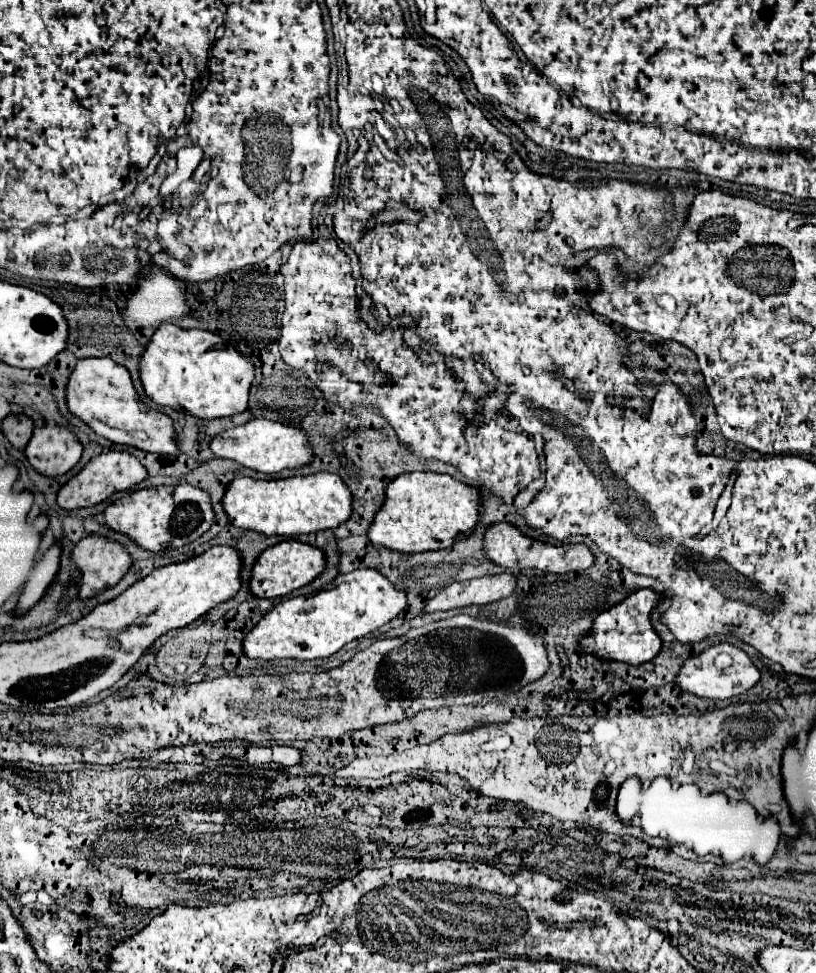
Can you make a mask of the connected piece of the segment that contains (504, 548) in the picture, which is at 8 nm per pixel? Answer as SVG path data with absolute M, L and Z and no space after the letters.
M494 523L486 531L486 541L484 541L484 551L490 561L496 565L502 565L506 569L540 569L548 573L568 573L568 571L582 571L594 565L594 555L588 545L584 543L562 543L562 545L552 545L546 541L536 541L528 535L524 535L518 527L512 523Z

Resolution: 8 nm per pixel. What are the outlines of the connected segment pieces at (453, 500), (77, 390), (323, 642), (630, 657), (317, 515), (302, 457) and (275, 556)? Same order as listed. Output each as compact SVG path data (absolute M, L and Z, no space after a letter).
M402 473L386 487L386 501L370 525L368 537L374 545L404 553L446 549L454 545L456 537L476 527L480 521L480 509L480 489L462 483L452 475Z
M78 359L76 369L70 375L66 387L68 409L78 415L88 427L92 427L98 435L106 437L112 443L122 443L136 447L146 453L160 455L178 455L178 443L174 437L174 421L162 411L150 409L138 397L130 373L126 367L116 361L104 359Z
M378 569L340 573L324 591L312 597L292 597L278 603L244 637L248 657L260 659L322 659L346 643L372 633L406 609L406 593L396 589Z
M640 589L640 591L632 593L630 597L626 597L624 601L620 601L618 605L614 605L612 609L604 611L596 617L590 635L586 635L580 641L582 649L586 653L594 653L600 659L624 661L628 665L640 665L640 663L646 663L646 661L654 659L658 655L660 647L662 647L662 639L654 631L650 615L660 605L660 601L662 601L660 591Z
M314 473L286 479L238 477L228 485L224 509L230 521L240 529L252 529L264 535L306 535L322 529L334 529L352 515L352 493L334 473Z
M256 417L248 421L246 425L234 427L230 433L220 433L212 439L210 449L216 457L232 459L244 467L256 469L260 473L278 473L282 469L300 469L312 463L314 459L314 447L308 439L308 433L304 433L300 427L284 425L278 421L270 421L264 417Z
M282 541L272 547L268 547L256 561L252 569L252 579L250 579L250 589L252 595L264 597L264 599L276 599L284 597L308 583L312 583L322 571L326 569L326 557L324 551L302 541Z

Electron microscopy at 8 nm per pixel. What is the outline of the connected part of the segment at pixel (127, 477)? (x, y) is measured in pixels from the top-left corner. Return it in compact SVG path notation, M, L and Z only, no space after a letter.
M104 451L96 457L92 457L78 475L74 475L66 485L62 485L62 489L58 491L58 505L62 509L92 507L92 505L102 503L104 499L108 499L116 491L130 489L132 485L140 483L146 477L148 477L148 471L138 461L138 457L134 457L132 453L128 453L128 451Z

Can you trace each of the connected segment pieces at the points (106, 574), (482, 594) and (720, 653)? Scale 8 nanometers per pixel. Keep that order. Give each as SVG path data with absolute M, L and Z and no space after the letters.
M84 535L72 551L72 561L82 573L80 597L92 597L114 587L130 569L132 557L118 541L102 535Z
M512 573L458 581L444 587L434 599L430 599L424 611L434 613L434 611L446 611L446 609L460 609L468 605L486 605L508 597L514 589L516 589L516 577Z
M716 643L716 645L708 647L706 651L702 651L698 655L692 655L684 663L684 667L682 667L682 671L680 671L678 679L676 679L676 683L684 691L690 691L690 693L694 693L698 697L706 697L706 699L730 699L730 697L736 697L736 695L752 689L758 681L760 681L758 667L752 663L752 659L742 649L738 649L738 647L730 645L730 643Z

